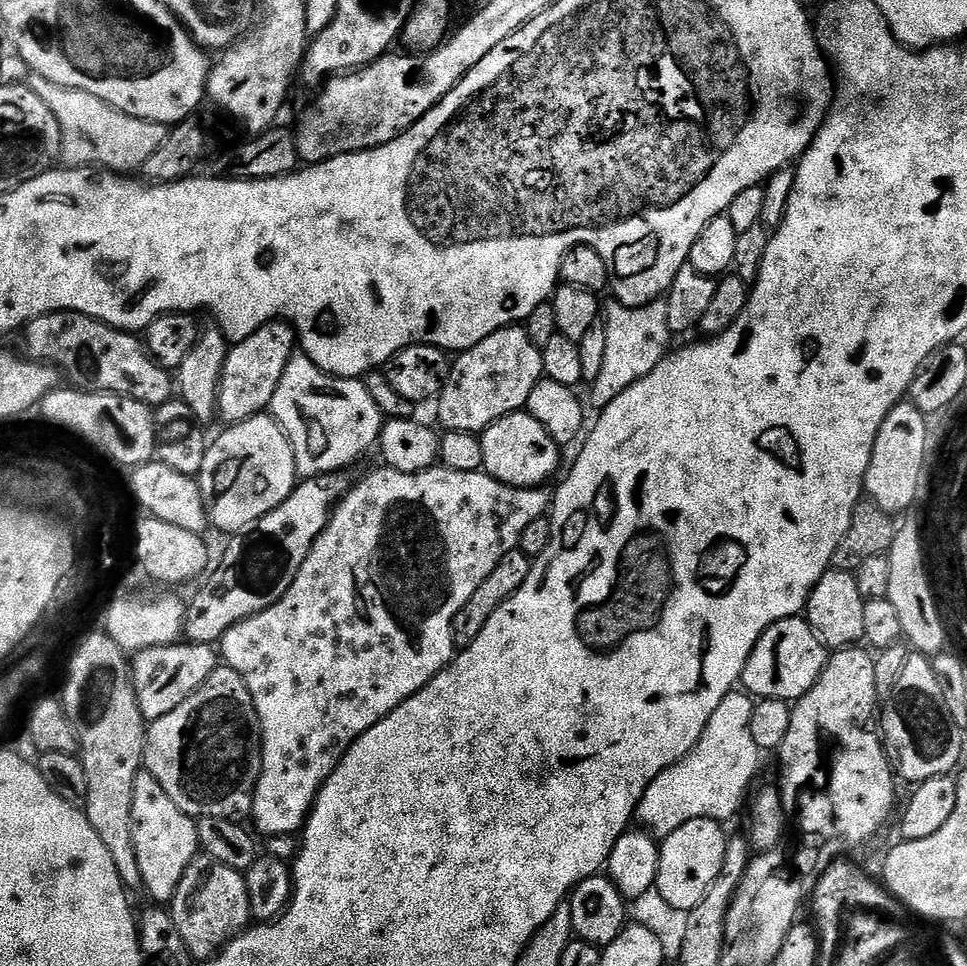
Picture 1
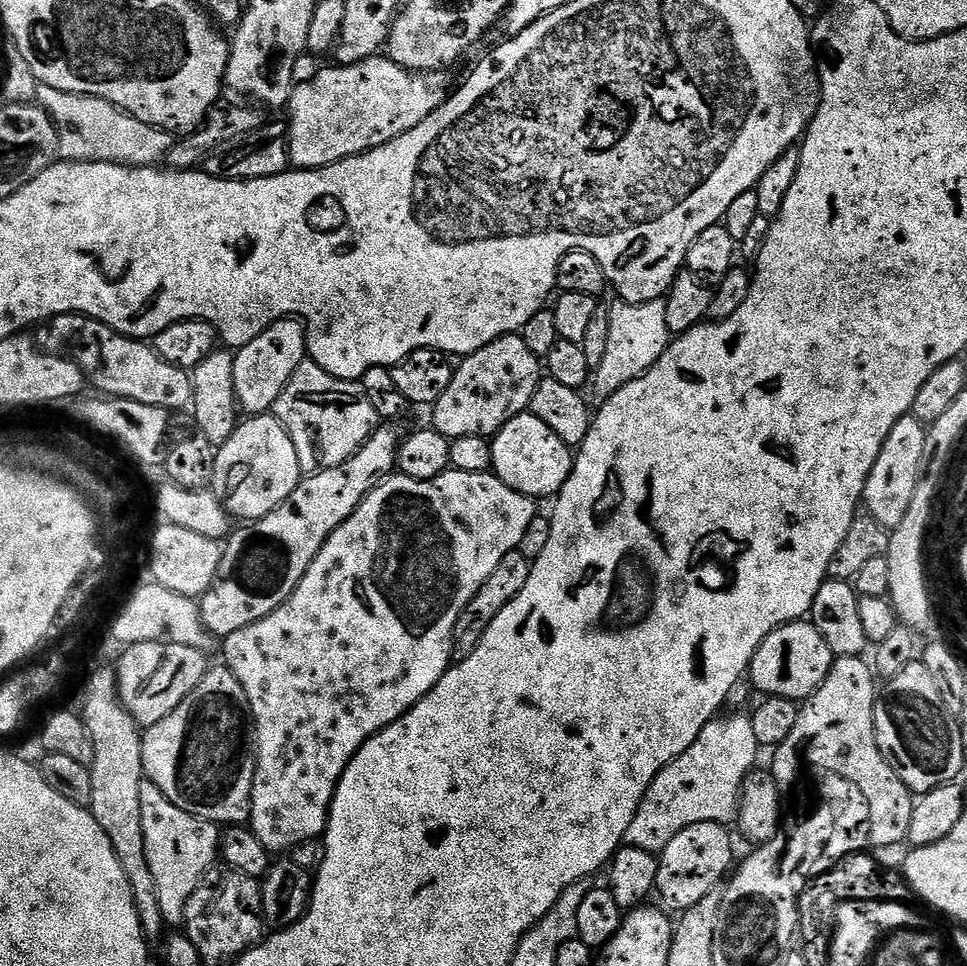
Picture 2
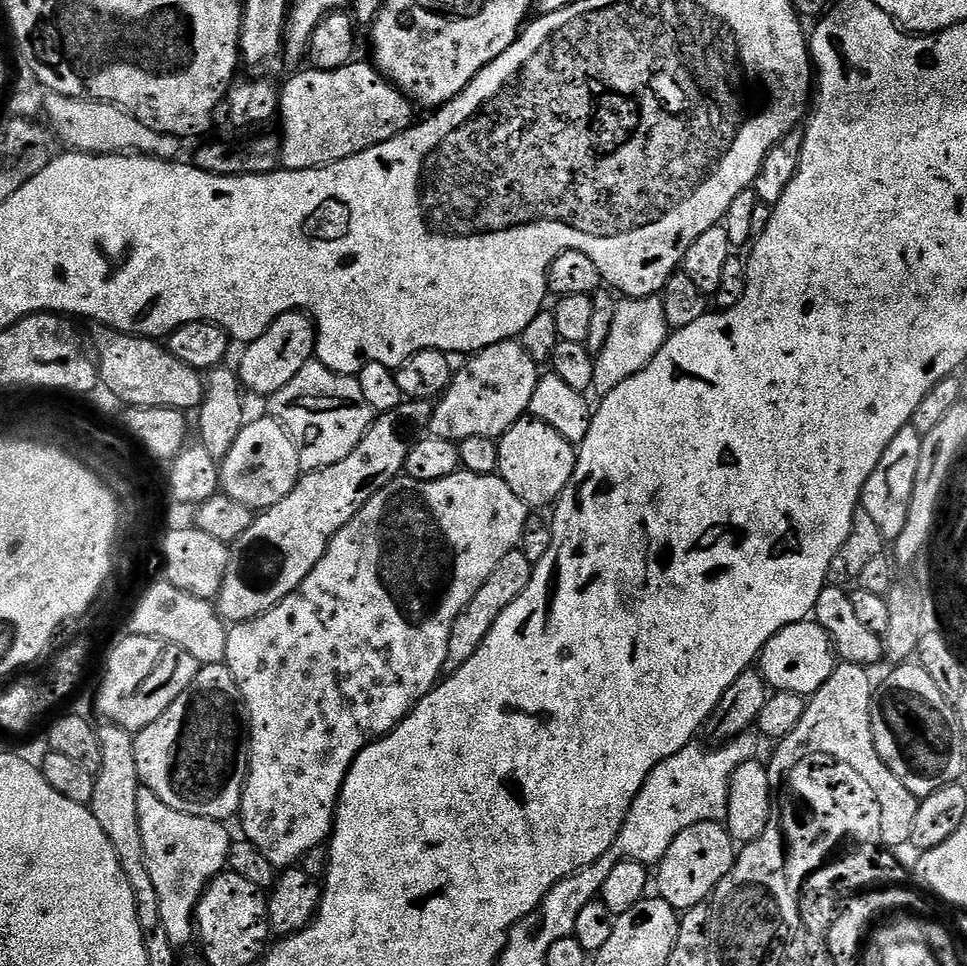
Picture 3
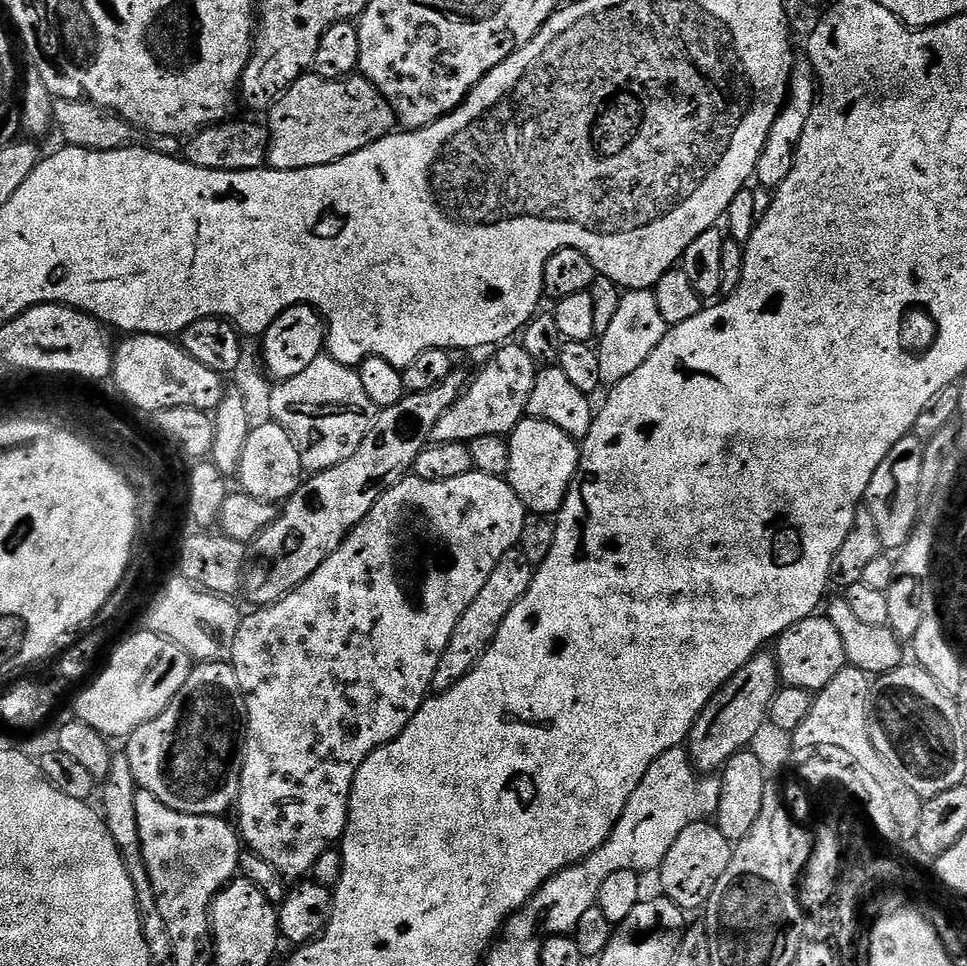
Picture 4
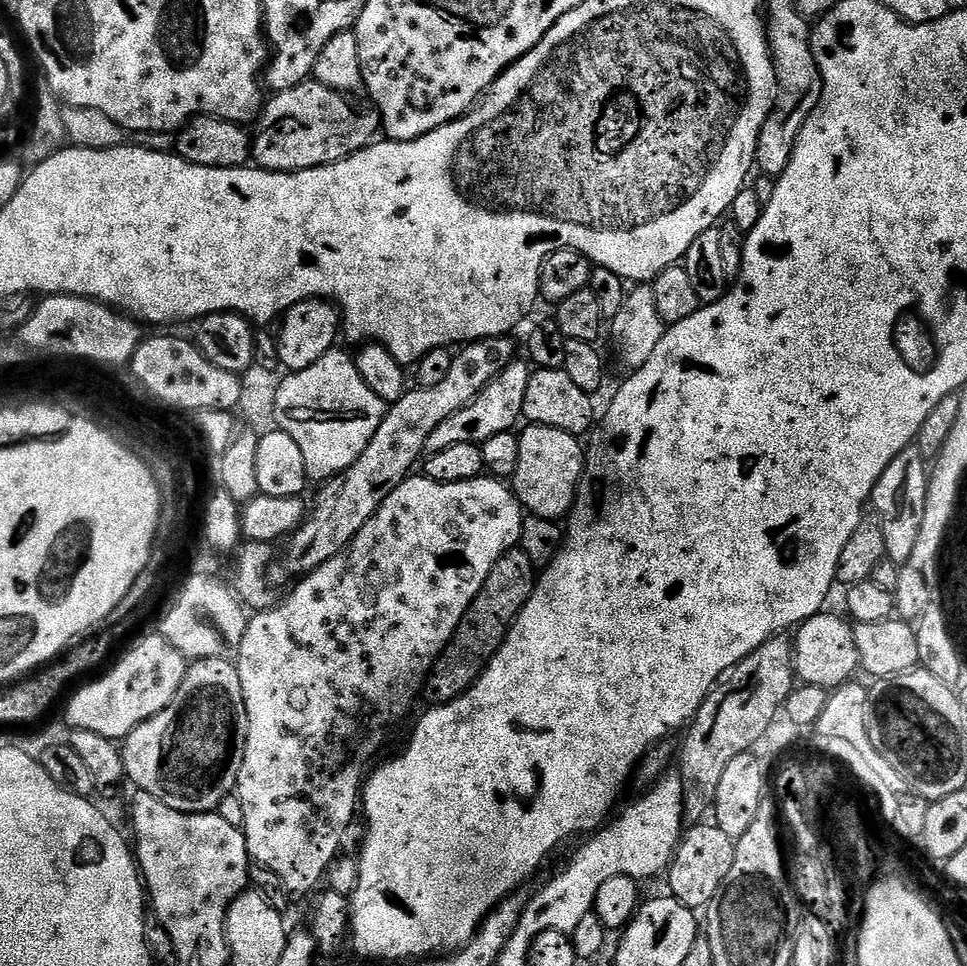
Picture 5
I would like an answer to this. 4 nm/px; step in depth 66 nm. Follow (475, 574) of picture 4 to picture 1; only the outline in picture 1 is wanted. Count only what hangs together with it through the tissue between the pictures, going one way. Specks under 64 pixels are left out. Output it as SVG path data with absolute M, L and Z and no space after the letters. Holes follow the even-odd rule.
M380 466L377 472L370 473L365 480L357 479L353 488L333 508L332 521L314 542L306 562L302 562L290 590L286 590L284 597L274 606L262 610L262 614L254 614L226 630L222 641L223 663L234 669L242 682L246 682L260 723L264 768L256 783L250 820L251 823L256 823L255 831L261 837L299 833L307 824L308 816L324 783L339 766L340 759L348 753L352 743L362 734L366 734L366 730L378 726L378 722L382 722L382 718L389 716L395 708L422 691L443 668L452 663L458 652L452 637L452 623L458 610L462 610L462 606L470 602L474 590L478 590L478 586L486 582L490 570L494 570L494 566L498 566L498 562L502 562L506 554L519 549L522 530L526 530L530 522L541 519L549 511L550 496L546 493L544 488L511 488L483 470L462 474L458 470L437 466L418 474L402 474L393 468Z

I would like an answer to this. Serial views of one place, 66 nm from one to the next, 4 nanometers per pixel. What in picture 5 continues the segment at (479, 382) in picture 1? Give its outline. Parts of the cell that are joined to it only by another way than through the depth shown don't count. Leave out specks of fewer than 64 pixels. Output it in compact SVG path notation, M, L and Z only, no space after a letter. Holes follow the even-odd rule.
M513 359L512 363L506 366L506 370L502 370L502 374L495 376L483 388L474 402L458 410L458 414L446 418L446 422L442 422L442 426L438 426L434 434L430 434L424 447L425 453L447 450L450 446L458 446L458 442L481 445L486 442L486 438L494 438L494 434L513 431L517 427L515 424L521 423L526 402L526 386L532 377L529 365L523 359L521 360Z

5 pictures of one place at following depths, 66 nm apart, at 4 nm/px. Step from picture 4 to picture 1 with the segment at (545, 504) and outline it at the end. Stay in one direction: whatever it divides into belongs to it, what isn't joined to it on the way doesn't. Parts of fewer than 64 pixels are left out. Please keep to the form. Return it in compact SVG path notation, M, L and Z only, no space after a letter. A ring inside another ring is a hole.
M526 410L511 412L509 416L504 416L490 425L480 436L480 445L483 471L511 488L544 488L547 480L560 468L561 445L556 444L554 438L550 438L550 434L546 434L546 429L538 423L538 418L534 418Z

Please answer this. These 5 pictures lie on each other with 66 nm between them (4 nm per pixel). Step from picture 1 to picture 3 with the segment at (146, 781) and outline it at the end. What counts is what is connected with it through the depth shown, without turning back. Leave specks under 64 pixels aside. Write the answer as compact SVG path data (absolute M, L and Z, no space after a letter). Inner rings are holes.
M141 786L138 790L138 822L142 826L142 846L146 850L146 870L150 870L150 879L154 882L154 890L158 890L158 907L162 909L162 926L166 926L166 934L170 937L172 947L183 950L188 943L193 943L196 931L196 907L204 897L204 889L221 872L228 868L228 855L232 849L233 837L223 823L210 818L198 818L190 814L182 814L170 806L166 806L154 794L154 790Z

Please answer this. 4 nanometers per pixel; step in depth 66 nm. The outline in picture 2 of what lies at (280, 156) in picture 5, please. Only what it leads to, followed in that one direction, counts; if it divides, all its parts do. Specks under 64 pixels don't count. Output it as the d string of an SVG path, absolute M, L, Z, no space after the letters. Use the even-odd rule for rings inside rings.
M377 54L371 56L368 60L363 60L357 64L341 64L339 66L331 66L332 68L324 68L317 74L313 80L308 80L305 84L297 83L295 85L292 98L290 101L290 109L292 108L292 117L288 120L288 132L286 131L286 139L288 142L288 159L297 169L305 168L325 168L331 164L336 164L340 160L345 160L351 156L361 156L362 153L368 152L371 148L382 146L386 142L390 142L394 138L398 138L402 134L406 134L410 130L414 130L414 126L418 126L418 122L426 122L426 118L430 118L430 114L434 114L434 110L438 110L444 105L445 100L450 95L450 87L444 81L444 78L433 78L428 74L419 72L411 72L402 66L398 66L387 55Z

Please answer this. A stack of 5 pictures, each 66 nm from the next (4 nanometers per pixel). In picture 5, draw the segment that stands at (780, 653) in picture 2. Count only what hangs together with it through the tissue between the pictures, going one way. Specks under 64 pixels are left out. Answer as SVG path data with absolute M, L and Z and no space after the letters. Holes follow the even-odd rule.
M824 610L795 629L792 665L796 667L796 680L800 684L835 690L855 677L852 675L858 672L860 659L858 648L854 646L853 625L841 616L831 616L828 610Z

